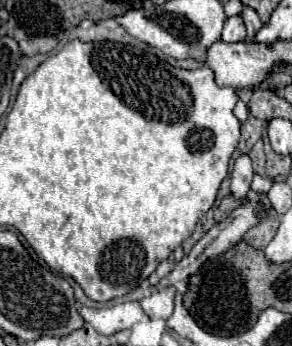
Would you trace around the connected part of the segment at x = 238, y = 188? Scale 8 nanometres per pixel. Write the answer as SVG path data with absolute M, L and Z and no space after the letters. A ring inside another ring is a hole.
M240 155L236 159L234 171L232 171L232 197L242 201L246 199L246 193L250 191L250 183L252 183L252 163L248 159L248 155Z

